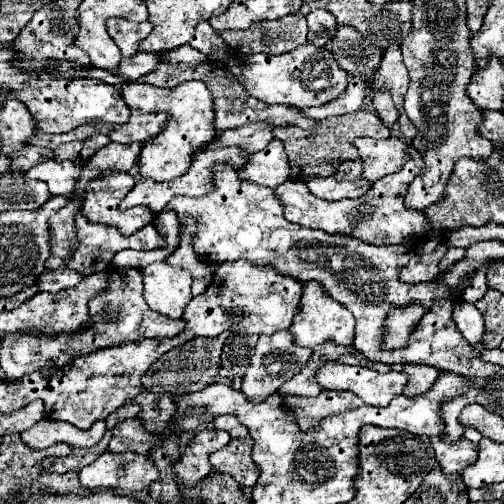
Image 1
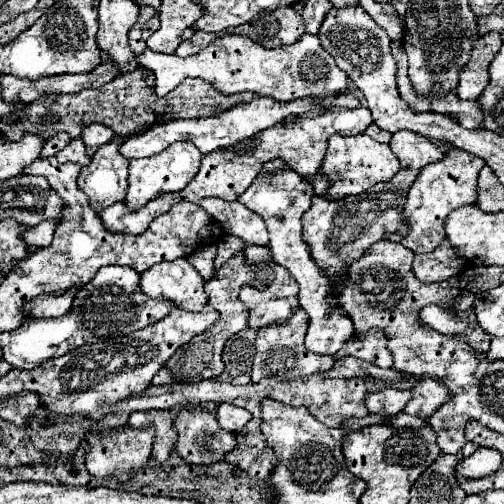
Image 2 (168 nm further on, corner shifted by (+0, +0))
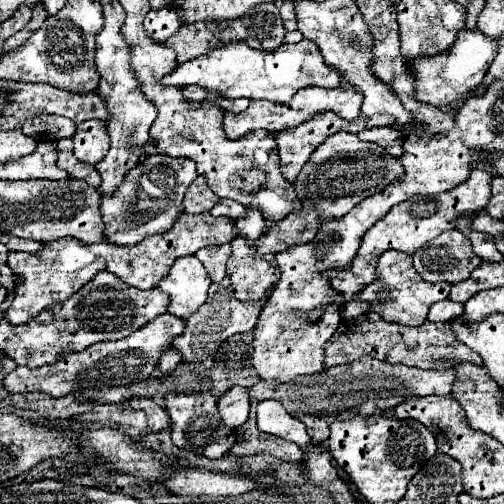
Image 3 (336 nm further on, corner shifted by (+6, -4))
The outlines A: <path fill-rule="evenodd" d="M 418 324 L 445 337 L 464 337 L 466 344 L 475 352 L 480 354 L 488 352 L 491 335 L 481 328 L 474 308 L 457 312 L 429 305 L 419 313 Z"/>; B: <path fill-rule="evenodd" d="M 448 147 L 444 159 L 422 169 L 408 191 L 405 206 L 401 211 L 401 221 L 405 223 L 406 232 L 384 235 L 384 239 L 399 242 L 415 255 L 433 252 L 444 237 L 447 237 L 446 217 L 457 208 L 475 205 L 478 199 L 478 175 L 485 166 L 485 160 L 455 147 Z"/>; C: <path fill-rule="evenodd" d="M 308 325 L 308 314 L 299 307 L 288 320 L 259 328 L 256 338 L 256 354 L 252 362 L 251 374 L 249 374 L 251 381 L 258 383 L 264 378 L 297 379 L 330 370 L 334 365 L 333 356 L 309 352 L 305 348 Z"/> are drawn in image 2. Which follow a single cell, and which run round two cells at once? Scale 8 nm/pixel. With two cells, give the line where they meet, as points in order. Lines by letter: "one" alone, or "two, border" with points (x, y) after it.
A: one
B: one
C: one

